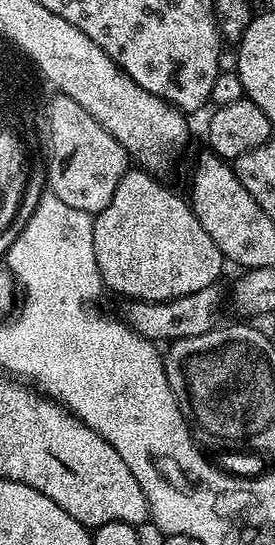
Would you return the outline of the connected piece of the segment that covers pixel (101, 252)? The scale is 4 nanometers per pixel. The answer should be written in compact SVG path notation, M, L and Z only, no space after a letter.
M129 168L113 192L113 200L93 218L93 252L97 256L97 268L103 277L103 285L108 291L120 294L123 300L136 302L168 302L201 288L209 288L220 280L219 273L225 267L222 252L213 244L209 232L201 228L201 220L191 210L190 201L174 194L167 186L162 186L156 175L142 169Z

